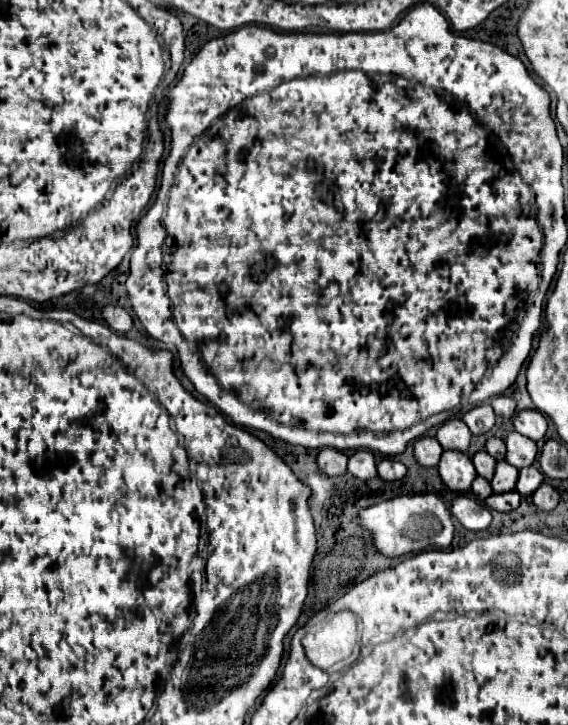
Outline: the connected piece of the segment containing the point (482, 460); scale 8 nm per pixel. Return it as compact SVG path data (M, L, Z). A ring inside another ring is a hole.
M478 451L472 457L472 461L474 461L474 467L476 467L476 473L490 481L492 475L494 475L494 469L496 469L496 459L492 455L488 455L486 451Z

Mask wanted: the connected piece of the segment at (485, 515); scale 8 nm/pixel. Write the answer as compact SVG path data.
M460 495L452 501L452 513L470 531L482 531L492 521L490 509L486 505L480 505L478 501L466 497L466 495Z

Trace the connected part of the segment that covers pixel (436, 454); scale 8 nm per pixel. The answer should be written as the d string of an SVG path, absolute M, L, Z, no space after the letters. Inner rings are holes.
M422 437L414 443L414 455L416 461L424 467L436 467L442 455L442 447L434 437Z

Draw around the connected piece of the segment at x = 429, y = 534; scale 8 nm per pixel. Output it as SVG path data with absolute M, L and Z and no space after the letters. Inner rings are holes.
M404 495L382 501L360 513L360 525L374 533L376 547L386 557L400 557L406 553L424 551L424 547L446 549L454 537L450 511L438 495Z

